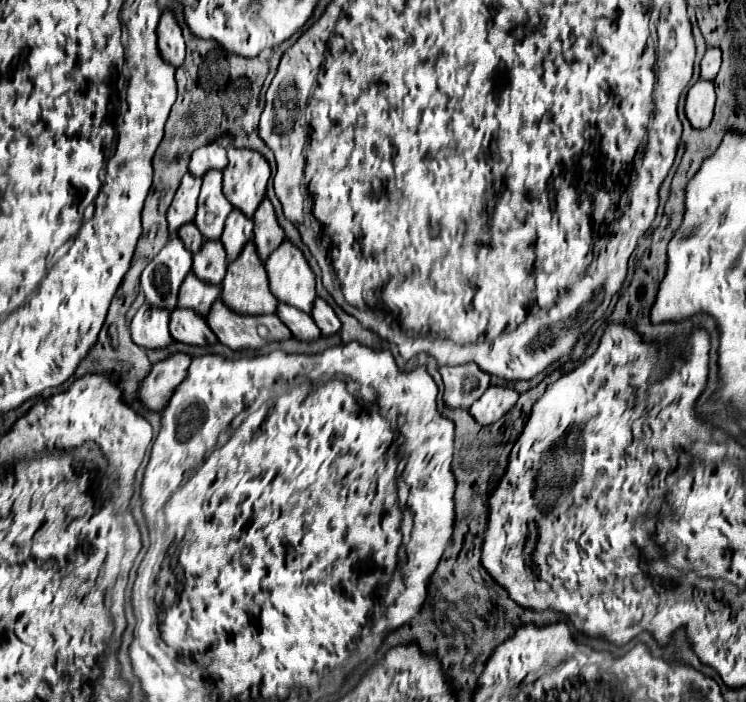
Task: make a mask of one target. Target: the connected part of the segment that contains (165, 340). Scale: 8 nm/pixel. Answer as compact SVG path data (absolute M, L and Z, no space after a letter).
M143 304L131 322L131 338L141 348L163 348L171 342L171 334L169 334L167 324L169 324L169 310L157 308L151 304Z

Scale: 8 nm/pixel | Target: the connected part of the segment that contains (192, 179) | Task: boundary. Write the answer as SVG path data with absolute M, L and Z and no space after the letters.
M187 172L183 176L183 180L181 180L177 192L175 192L175 198L169 206L169 212L167 212L169 232L177 232L183 224L193 220L195 208L197 208L199 188L201 188L201 178Z

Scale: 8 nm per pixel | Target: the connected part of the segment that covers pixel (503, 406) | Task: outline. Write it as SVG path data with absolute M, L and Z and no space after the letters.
M489 386L487 392L477 402L473 402L469 412L481 426L489 426L497 422L503 414L507 414L509 408L513 408L513 404L517 402L517 398L519 392L513 388Z

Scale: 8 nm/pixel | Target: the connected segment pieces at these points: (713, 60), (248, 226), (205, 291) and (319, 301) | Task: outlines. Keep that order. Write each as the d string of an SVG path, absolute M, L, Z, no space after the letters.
M707 48L705 58L701 60L701 78L713 80L721 68L721 50L719 48Z
M235 208L227 216L225 230L221 236L221 242L223 242L225 252L227 252L227 262L235 260L239 256L241 248L245 246L245 242L249 242L251 238L253 238L253 220Z
M193 272L187 274L185 282L179 288L177 296L177 306L179 308L193 308L201 316L207 316L213 300L217 300L221 294L221 288L215 284L205 284Z
M315 298L313 310L311 310L311 318L315 320L315 324L321 328L323 336L335 334L341 328L341 322L337 318L337 314L333 312L333 308L323 300L323 298Z

